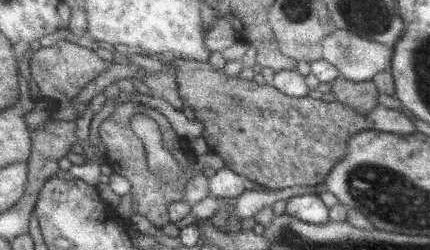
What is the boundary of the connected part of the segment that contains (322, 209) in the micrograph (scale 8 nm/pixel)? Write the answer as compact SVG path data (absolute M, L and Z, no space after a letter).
M305 193L286 201L286 214L295 216L305 222L326 224L330 220L330 208L319 198L317 193Z

